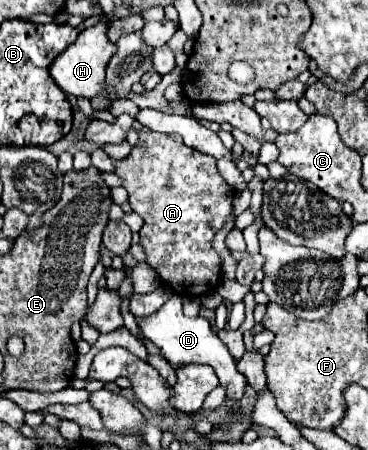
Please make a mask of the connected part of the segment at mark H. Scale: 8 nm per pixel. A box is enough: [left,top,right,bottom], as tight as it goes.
[49,22,117,100]

